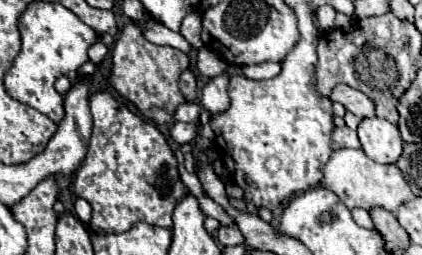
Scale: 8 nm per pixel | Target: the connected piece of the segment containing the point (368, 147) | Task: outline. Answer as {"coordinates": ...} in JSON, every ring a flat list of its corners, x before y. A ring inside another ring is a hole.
{"coordinates":[[379,117,359,123,359,141,365,155,377,163,397,163,403,147,399,129]]}

